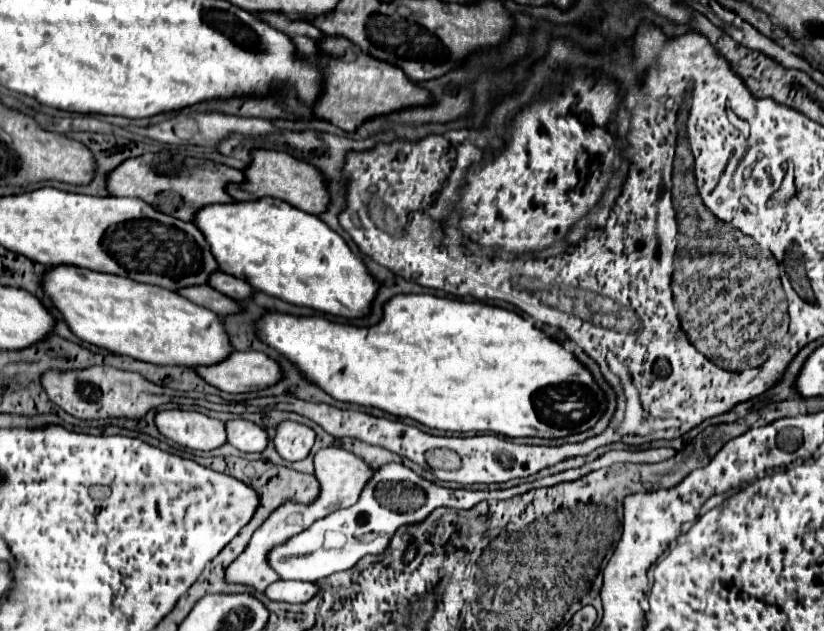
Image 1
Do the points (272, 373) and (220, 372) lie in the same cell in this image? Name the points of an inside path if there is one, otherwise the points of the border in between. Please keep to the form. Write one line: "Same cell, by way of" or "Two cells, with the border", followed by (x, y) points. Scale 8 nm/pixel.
Same cell, by way of (247, 377)

